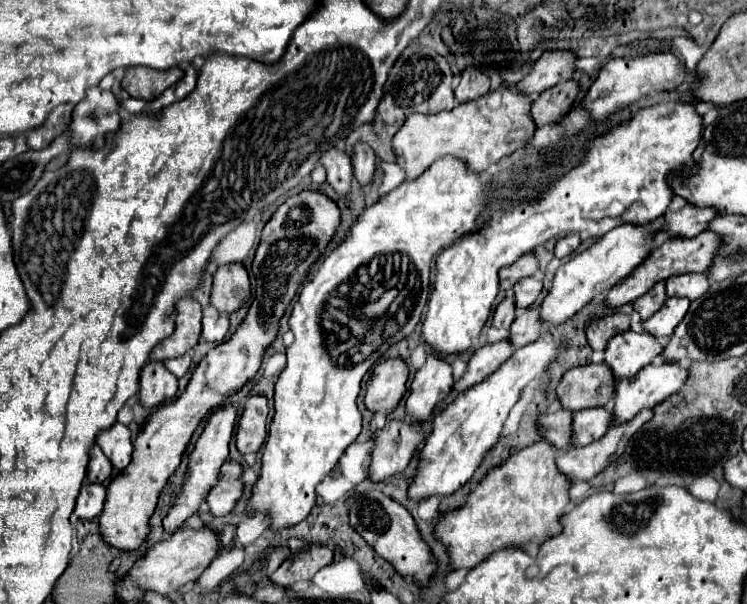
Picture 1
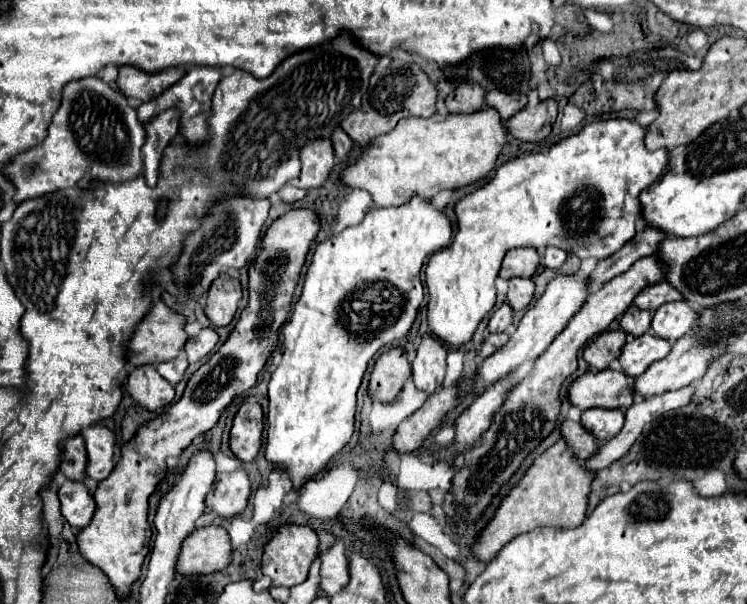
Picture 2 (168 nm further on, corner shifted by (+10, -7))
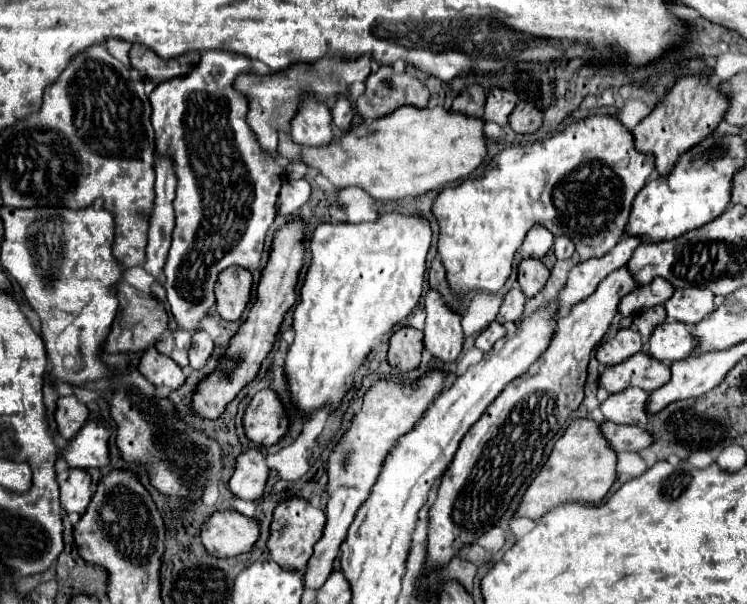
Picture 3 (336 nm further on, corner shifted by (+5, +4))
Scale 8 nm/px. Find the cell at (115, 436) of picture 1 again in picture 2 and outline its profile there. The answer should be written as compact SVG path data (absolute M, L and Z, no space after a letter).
M89 426L81 432L83 440L85 440L85 448L87 448L87 476L101 482L105 480L115 462L115 434L105 428L105 426Z

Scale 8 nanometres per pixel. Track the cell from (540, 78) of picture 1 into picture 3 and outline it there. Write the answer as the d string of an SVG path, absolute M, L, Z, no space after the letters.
M492 89L492 91L488 93L486 109L484 109L482 119L484 119L484 121L494 121L494 123L498 123L500 127L504 127L504 125L508 123L508 115L510 115L512 109L516 107L516 103L518 103L516 93L512 93L512 91L502 91L502 89Z

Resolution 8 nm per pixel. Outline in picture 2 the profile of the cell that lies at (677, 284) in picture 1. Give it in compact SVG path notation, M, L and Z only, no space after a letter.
M661 282L661 284L653 284L649 288L643 288L637 298L633 300L633 304L637 304L639 308L647 308L651 312L655 312L655 308L659 308L665 302L675 302L677 298L683 298L683 294L669 282Z

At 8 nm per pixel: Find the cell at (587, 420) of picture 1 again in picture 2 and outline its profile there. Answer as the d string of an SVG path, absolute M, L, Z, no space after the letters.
M589 408L581 414L581 424L597 438L597 444L607 442L613 434L621 430L625 422L623 412L617 410L605 410L605 408Z

